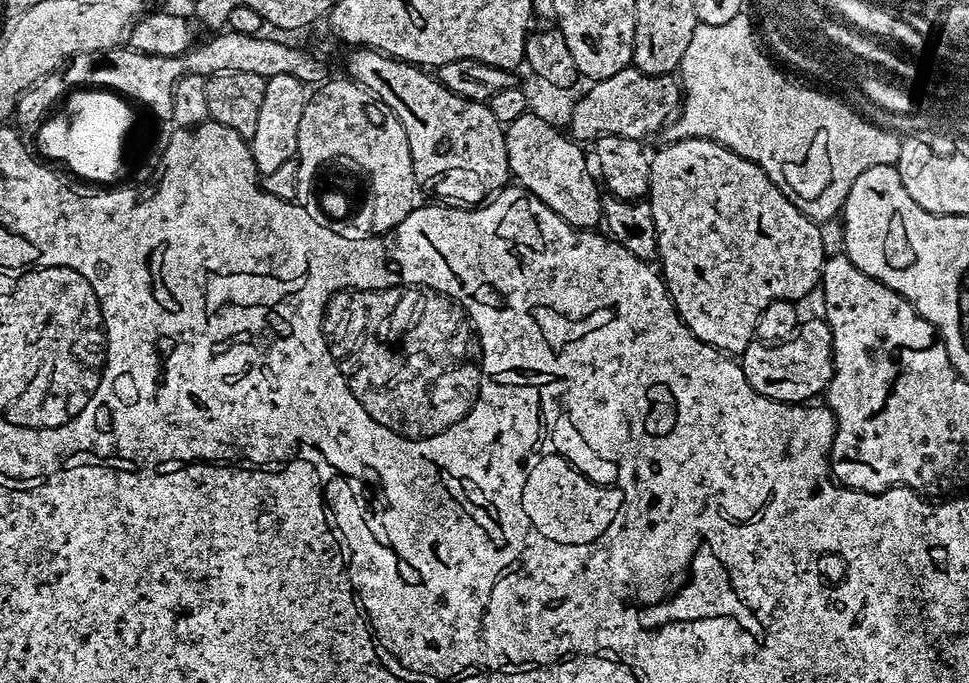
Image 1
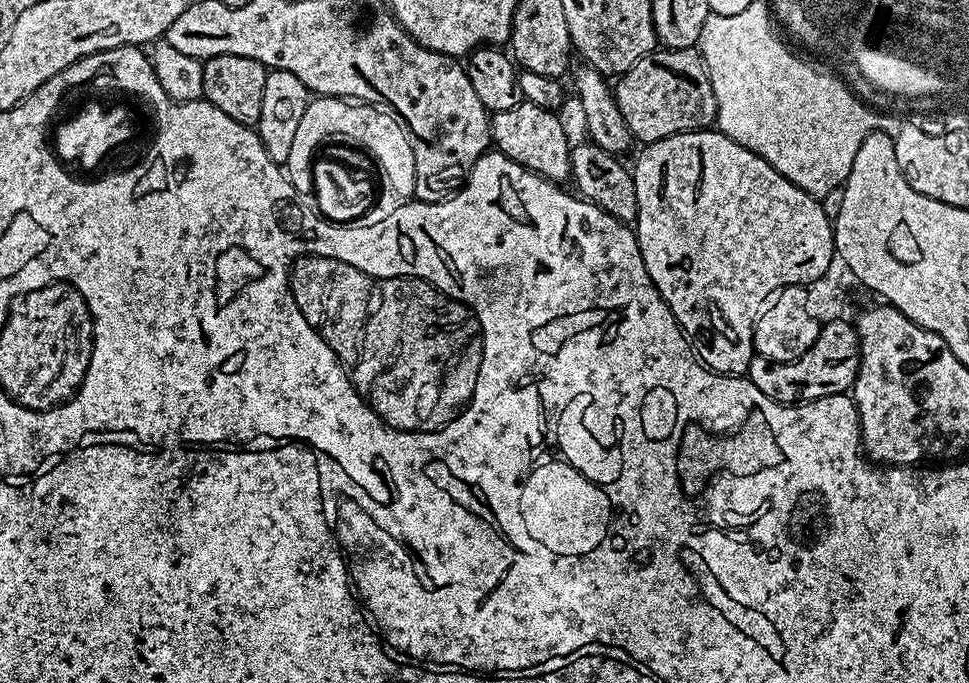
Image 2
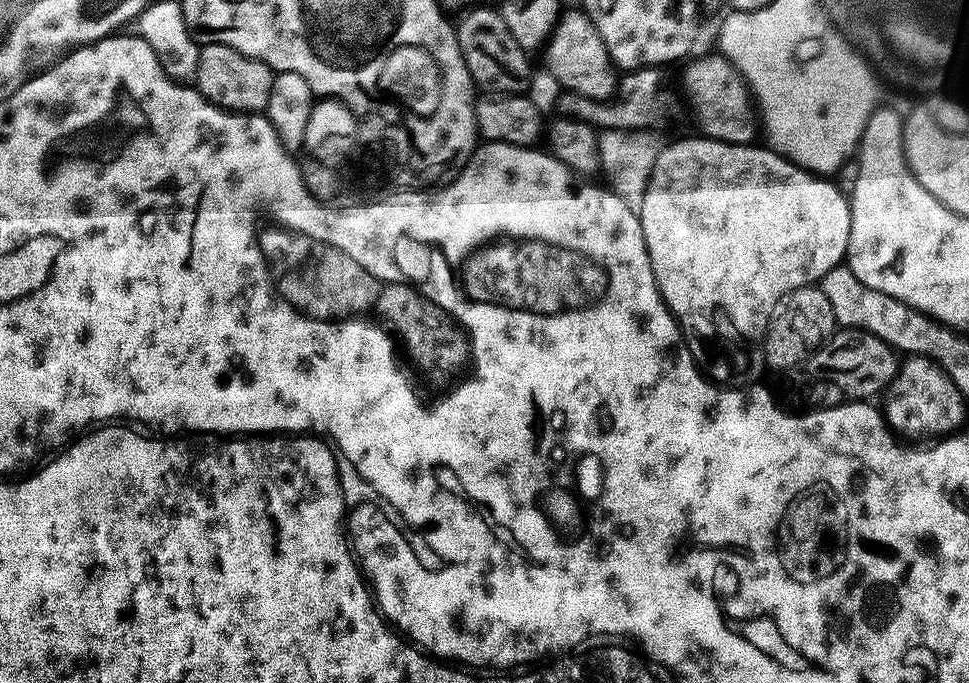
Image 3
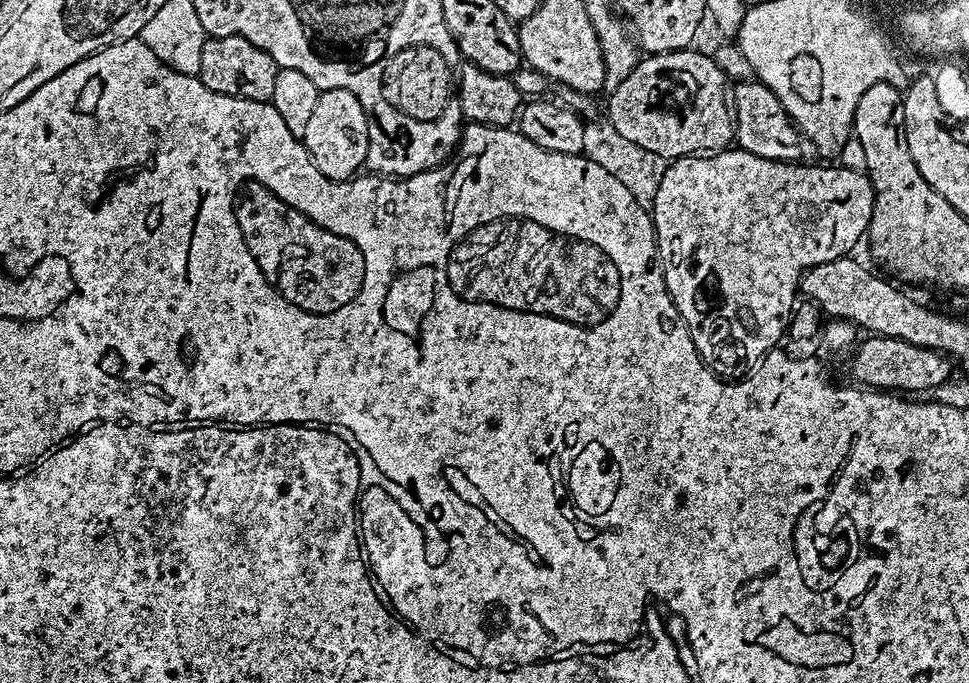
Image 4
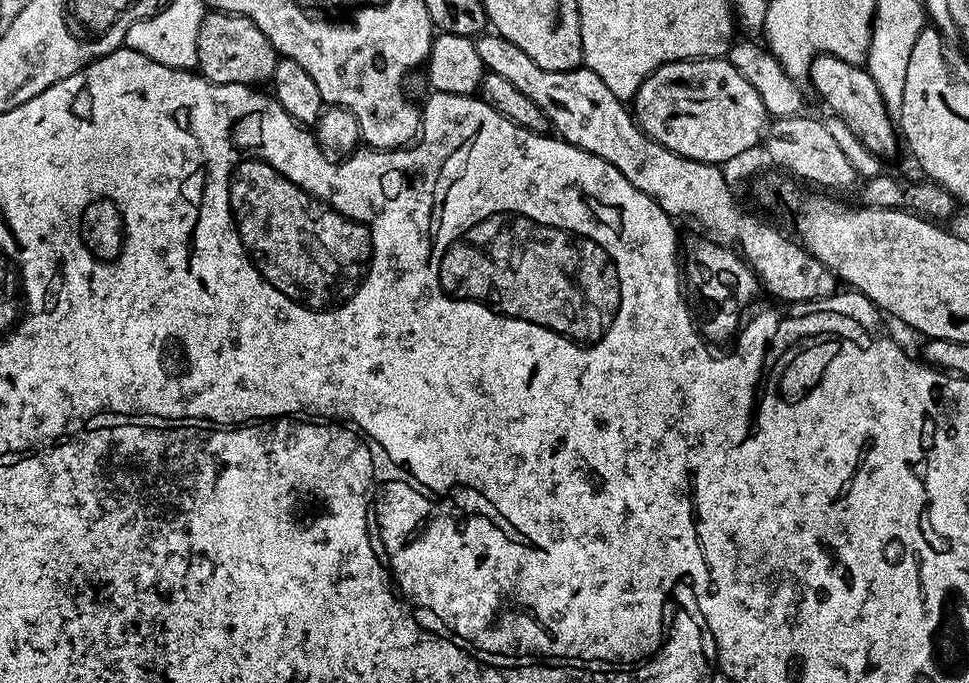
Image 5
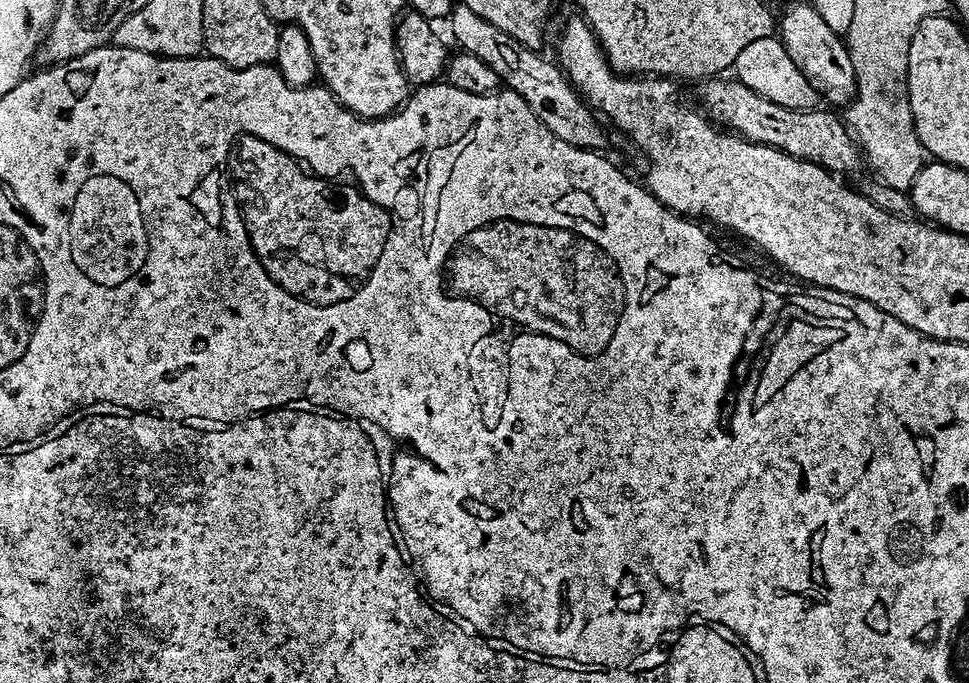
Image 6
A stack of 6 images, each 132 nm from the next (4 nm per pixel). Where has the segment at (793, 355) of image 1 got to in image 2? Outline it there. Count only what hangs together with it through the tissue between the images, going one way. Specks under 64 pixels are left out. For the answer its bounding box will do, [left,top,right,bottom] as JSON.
[746,318,860,406]

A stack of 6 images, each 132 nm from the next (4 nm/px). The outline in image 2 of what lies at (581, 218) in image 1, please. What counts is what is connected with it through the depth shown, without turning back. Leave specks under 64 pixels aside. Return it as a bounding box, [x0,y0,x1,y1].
[490,102,572,182]

